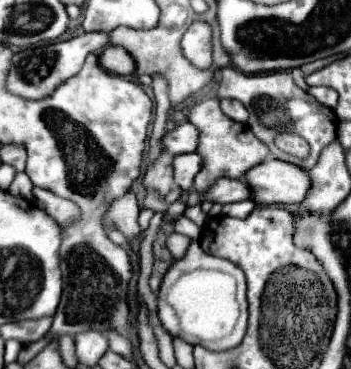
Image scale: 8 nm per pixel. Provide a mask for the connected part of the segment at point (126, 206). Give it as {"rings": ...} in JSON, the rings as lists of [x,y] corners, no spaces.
{"rings":[[[130,191],[124,197],[120,197],[118,201],[112,201],[112,205],[106,211],[106,217],[102,221],[106,229],[116,227],[118,231],[122,231],[136,254],[138,254],[140,248],[138,235],[142,233],[140,227],[138,227],[138,213],[140,213],[140,207],[138,207],[136,195]]]}

